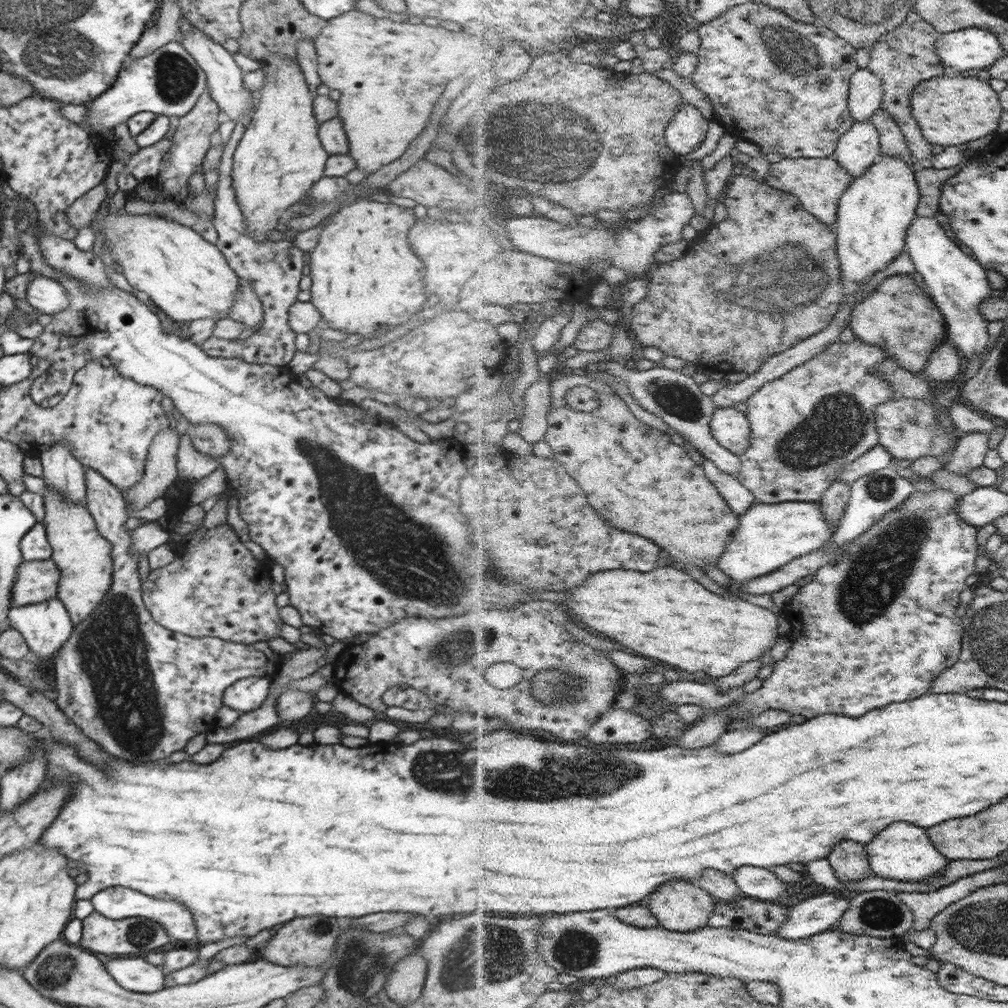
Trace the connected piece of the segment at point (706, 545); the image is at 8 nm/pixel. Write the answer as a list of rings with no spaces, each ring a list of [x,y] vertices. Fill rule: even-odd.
[[[566,373],[560,375],[553,381],[553,405],[549,412],[550,428],[547,434],[546,441],[552,446],[556,459],[566,464],[570,471],[570,474],[581,484],[581,487],[585,489],[591,503],[595,506],[596,512],[602,516],[602,518],[609,520],[615,527],[621,528],[625,531],[635,532],[642,536],[650,537],[652,540],[657,541],[659,545],[665,550],[668,550],[670,558],[678,562],[686,564],[693,564],[694,566],[700,566],[700,569],[706,568],[708,564],[718,565],[722,555],[728,550],[729,544],[734,542],[736,533],[741,527],[741,516],[738,515],[734,506],[730,504],[728,500],[718,488],[717,484],[707,475],[705,465],[698,464],[692,456],[688,453],[686,447],[676,444],[668,433],[658,430],[658,428],[652,428],[650,424],[642,422],[632,410],[630,406],[626,404],[626,400],[622,399],[614,389],[609,385],[606,380],[590,378],[590,376],[576,376]],[[574,386],[592,386],[596,388],[599,394],[602,394],[602,402],[600,406],[592,412],[581,412],[575,410],[570,406],[568,402],[568,394]]]

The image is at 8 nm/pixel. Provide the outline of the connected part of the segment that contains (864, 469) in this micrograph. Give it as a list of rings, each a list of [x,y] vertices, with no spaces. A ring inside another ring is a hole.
[[[882,443],[878,444],[872,451],[867,452],[861,459],[853,462],[846,470],[843,470],[838,478],[840,481],[854,484],[857,480],[865,476],[883,471],[885,468],[893,466],[893,452]]]

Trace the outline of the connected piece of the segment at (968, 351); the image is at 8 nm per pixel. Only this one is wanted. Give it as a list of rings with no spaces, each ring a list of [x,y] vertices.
[[[917,217],[910,228],[910,254],[918,274],[925,280],[927,291],[948,324],[948,340],[957,348],[964,361],[974,359],[989,346],[988,320],[984,320],[980,307],[982,302],[996,293],[990,288],[987,271],[980,262],[964,254],[957,244],[946,236],[942,225],[934,217]]]

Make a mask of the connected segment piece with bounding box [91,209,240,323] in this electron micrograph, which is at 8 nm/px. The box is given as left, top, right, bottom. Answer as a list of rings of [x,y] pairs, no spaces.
[[[125,210],[93,216],[91,227],[102,226],[106,248],[114,263],[122,267],[126,280],[142,296],[150,298],[173,320],[223,319],[240,290],[240,278],[220,250],[206,242],[191,227],[172,219],[149,214],[132,215]]]

